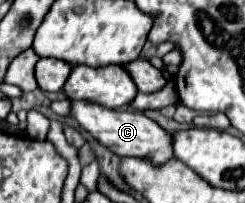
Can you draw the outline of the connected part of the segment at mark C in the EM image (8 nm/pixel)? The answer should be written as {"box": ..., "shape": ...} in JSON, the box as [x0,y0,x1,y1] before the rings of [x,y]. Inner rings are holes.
{"box":[72,102,174,164],"shape":[[[72,102],[72,118],[90,132],[100,144],[110,148],[118,156],[128,158],[148,158],[152,164],[166,164],[170,158],[174,158],[172,152],[172,134],[166,132],[162,126],[158,126],[154,120],[144,116],[142,112],[130,112],[130,110],[110,110],[92,102]]]}

